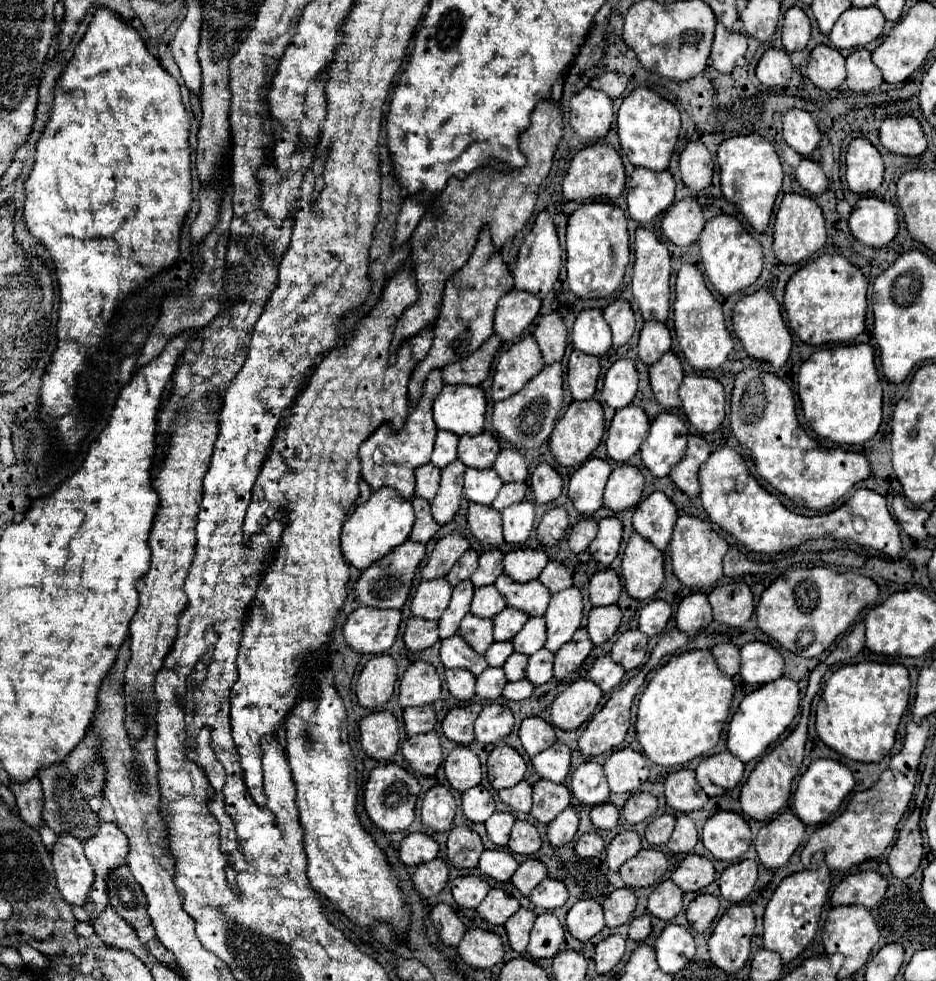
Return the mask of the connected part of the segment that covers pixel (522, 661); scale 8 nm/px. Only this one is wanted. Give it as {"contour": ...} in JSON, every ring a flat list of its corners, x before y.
{"contour":[[512,653,508,661,504,663,504,671,508,681,518,681,526,677,526,665,528,665,528,655,524,653]]}

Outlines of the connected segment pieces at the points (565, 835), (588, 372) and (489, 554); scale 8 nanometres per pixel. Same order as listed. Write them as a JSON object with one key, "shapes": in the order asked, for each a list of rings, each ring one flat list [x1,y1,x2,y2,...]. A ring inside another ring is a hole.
{"shapes":[[[574,807,564,809,554,821,548,823,548,841,552,845,570,843,578,831,578,823,580,823,580,817,578,817,576,809]],[[572,351,568,361,568,387,576,401,592,399,600,375,600,357]],[[490,549,480,555,478,569,470,579,476,587,482,587,482,585,492,585,496,577,502,573,504,573,504,553,500,549]]]}

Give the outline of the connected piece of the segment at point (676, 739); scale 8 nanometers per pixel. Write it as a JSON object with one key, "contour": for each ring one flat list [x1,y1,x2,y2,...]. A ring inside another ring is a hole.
{"contour":[[710,649,684,651,662,665,638,701,636,733,644,755,664,767,686,765,708,753,720,739,734,695,734,681,714,661]]}

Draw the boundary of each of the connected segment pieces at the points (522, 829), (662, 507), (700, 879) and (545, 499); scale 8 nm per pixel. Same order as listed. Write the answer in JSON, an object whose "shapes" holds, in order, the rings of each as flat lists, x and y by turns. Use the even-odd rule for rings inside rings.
{"shapes":[[[518,819,510,833,510,841,508,841,510,851,516,855,532,855,540,849,540,845,542,845,542,837,540,837,534,821]],[[654,491,636,507,632,525,640,535,650,539,658,549,666,549,676,519,678,519,678,511,674,503,664,493]],[[688,853,686,859,680,863,680,867,672,873,672,881,680,885,684,893,688,891,700,891,702,887,710,885,714,881,714,863,708,857]],[[540,463,530,477,536,503,550,503,562,493,562,477,548,463]]]}

